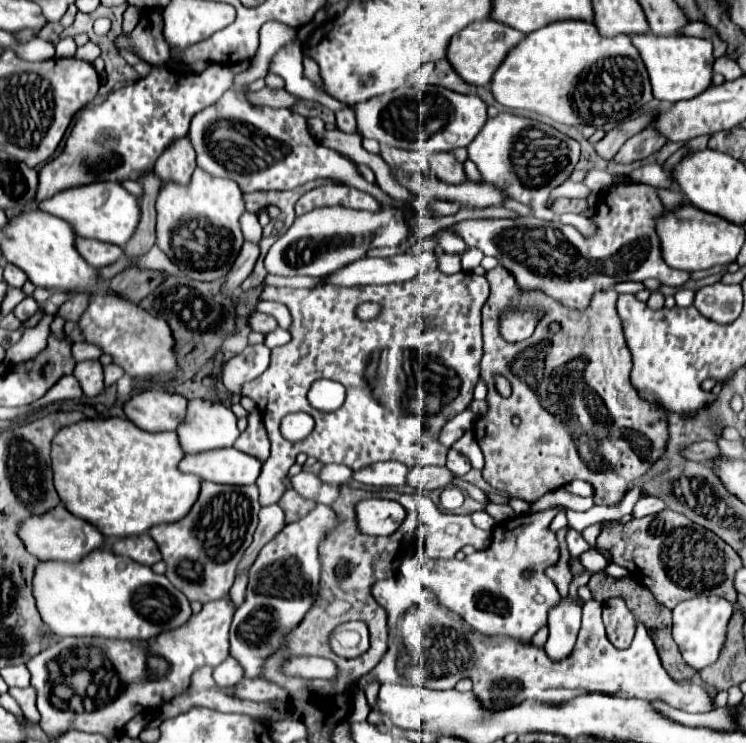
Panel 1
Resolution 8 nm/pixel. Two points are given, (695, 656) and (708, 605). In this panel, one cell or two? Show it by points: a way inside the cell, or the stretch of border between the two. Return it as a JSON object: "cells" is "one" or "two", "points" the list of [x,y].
{"cells":"one","points":[[703,630]]}

